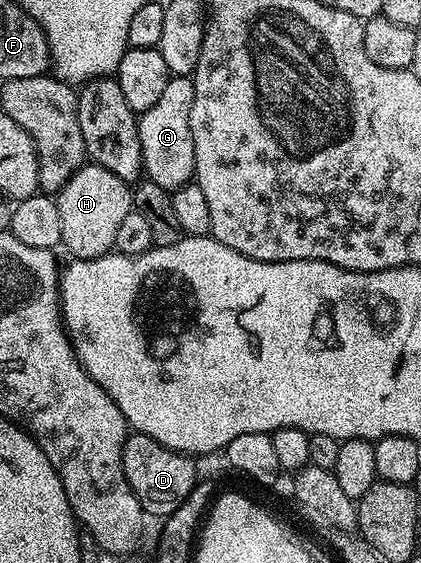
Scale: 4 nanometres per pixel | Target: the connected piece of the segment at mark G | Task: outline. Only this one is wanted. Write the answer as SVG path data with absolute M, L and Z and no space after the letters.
M172 75L162 90L162 99L139 114L136 122L138 143L142 143L143 176L169 191L181 189L196 176L194 139L190 135L190 107L193 103L194 83L191 76Z

